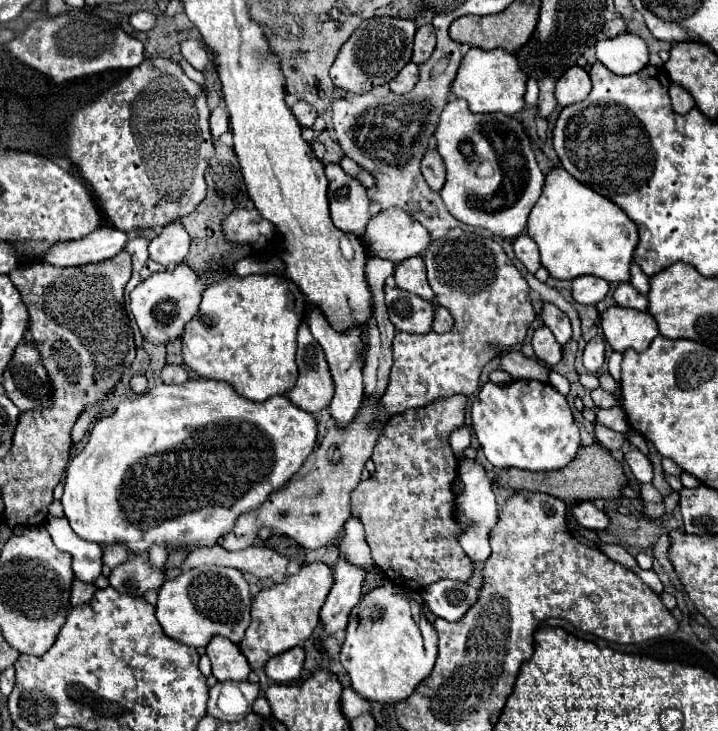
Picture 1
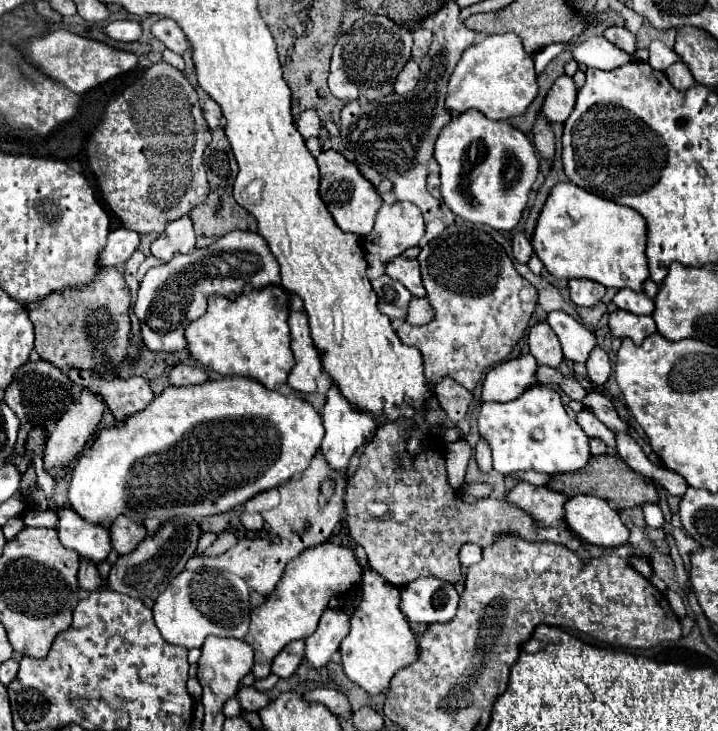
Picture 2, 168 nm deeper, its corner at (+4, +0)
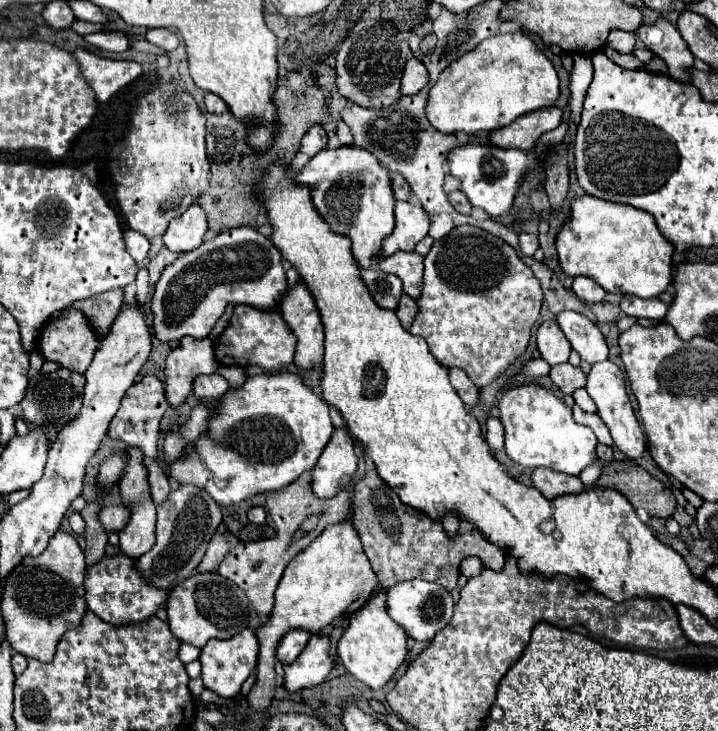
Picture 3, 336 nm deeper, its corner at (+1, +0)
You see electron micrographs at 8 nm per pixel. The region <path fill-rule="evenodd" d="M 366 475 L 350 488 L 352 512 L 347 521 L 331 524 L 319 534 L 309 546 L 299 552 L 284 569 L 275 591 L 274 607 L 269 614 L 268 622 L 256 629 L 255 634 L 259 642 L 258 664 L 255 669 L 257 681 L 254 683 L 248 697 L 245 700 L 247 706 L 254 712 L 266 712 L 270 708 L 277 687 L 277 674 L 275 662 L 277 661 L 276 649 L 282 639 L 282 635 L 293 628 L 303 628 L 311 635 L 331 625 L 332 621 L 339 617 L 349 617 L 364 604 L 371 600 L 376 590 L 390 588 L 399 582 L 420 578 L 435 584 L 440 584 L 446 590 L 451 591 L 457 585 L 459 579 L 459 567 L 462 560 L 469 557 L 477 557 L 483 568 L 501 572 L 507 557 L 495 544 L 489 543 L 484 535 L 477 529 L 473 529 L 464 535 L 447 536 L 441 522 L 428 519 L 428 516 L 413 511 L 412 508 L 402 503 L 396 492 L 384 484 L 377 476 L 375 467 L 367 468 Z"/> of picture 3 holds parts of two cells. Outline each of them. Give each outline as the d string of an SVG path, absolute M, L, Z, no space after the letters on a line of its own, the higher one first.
M375 467L367 469L366 475L350 488L352 512L349 519L359 533L364 553L370 559L381 589L420 578L451 591L459 579L460 563L469 557L477 557L483 568L502 571L507 557L477 529L448 537L441 522L428 519L428 516L406 506L377 476Z
M349 519L331 524L319 534L309 546L299 552L284 569L275 591L274 607L268 622L256 629L259 642L258 664L255 669L257 681L245 700L254 712L266 712L270 708L277 687L275 662L276 649L282 635L293 628L303 628L311 635L331 625L339 617L349 617L379 589L370 559L363 550L362 541L356 527Z

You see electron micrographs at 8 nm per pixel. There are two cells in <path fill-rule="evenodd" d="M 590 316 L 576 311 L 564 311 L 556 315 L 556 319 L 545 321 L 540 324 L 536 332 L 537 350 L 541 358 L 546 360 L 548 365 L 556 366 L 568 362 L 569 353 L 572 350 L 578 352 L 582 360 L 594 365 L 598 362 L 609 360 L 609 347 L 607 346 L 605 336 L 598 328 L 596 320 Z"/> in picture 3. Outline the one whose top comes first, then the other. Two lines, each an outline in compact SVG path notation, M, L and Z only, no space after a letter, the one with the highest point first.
M564 311L556 315L560 329L568 338L569 345L582 360L594 365L609 360L609 347L596 320L576 311Z
M556 319L540 324L536 332L536 343L541 358L550 367L568 362L569 353L573 350Z

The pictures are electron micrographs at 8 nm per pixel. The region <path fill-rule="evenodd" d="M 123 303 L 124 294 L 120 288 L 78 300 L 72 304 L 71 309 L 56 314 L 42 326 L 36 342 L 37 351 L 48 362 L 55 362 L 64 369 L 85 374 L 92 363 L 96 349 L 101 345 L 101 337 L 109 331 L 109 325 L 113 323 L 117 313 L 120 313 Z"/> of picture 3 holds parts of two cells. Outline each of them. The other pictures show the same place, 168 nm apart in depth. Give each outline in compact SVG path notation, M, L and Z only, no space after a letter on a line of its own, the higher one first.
M118 288L78 300L77 303L72 304L71 309L84 313L99 336L104 337L109 331L109 325L113 323L117 313L120 313L123 303L123 290Z
M67 309L46 322L37 338L37 351L44 356L44 360L60 364L64 369L85 374L92 363L96 349L101 345L101 336L90 324L87 316L76 309Z

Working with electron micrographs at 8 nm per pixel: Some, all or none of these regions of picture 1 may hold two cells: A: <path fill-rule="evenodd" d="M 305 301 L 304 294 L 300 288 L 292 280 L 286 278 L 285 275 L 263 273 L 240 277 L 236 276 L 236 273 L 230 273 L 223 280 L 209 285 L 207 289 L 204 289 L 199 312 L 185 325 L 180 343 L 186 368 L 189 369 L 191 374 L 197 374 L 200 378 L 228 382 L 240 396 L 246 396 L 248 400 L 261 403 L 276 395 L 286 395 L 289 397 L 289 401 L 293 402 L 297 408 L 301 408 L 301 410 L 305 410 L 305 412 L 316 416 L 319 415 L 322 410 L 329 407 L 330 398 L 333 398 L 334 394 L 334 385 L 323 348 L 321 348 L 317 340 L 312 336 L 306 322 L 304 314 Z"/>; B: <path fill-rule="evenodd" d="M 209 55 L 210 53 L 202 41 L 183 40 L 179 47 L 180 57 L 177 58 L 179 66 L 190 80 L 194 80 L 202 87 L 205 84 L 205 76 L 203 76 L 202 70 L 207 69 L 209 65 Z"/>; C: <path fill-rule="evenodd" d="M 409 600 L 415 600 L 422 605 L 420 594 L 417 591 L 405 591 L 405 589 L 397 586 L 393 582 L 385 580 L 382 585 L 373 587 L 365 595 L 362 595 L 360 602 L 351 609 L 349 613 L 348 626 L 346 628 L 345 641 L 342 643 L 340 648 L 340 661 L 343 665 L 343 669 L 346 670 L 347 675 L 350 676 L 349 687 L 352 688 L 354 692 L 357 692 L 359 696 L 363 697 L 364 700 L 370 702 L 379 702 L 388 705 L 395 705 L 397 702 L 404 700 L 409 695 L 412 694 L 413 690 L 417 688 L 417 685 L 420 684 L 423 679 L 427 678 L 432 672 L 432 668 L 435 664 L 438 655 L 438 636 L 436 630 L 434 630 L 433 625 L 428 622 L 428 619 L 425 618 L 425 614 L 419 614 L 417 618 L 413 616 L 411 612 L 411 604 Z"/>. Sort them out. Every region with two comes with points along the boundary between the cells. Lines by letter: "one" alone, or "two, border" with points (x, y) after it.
A: two, border (304, 317), (298, 325), (296, 335), (295, 362), (297, 377), (286, 394)
B: two, border (179, 57), (190, 63), (201, 71)
C: one

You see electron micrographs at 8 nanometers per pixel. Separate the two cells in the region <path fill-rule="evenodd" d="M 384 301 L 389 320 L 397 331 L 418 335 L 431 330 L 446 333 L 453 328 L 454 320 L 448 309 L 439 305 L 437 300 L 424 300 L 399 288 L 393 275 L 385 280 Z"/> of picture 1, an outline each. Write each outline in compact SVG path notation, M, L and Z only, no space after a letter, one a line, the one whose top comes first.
M393 275L385 280L384 301L389 320L397 331L418 335L432 330L432 301L399 288Z
M437 300L432 301L432 306L434 309L432 330L439 333L449 332L453 328L454 320L451 314L449 314L448 309L439 305Z

